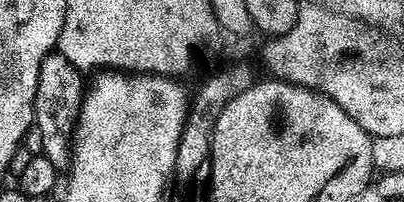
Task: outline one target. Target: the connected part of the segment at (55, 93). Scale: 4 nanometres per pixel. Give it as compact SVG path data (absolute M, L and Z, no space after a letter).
M55 50L42 58L42 66L38 66L38 86L32 103L34 132L40 135L39 151L57 170L67 169L70 163L70 141L86 91L86 80L80 76L83 76L81 69L75 68L62 53Z

